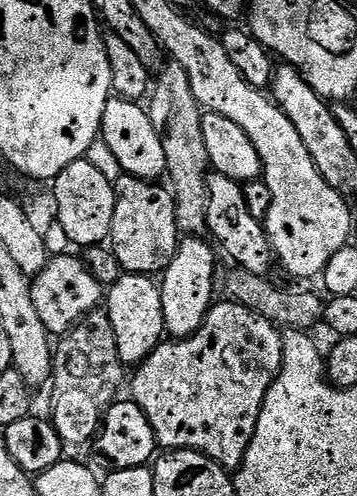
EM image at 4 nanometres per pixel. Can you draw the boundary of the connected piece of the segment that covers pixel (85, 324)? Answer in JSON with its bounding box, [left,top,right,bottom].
[51,310,127,460]

